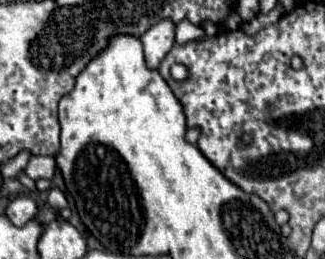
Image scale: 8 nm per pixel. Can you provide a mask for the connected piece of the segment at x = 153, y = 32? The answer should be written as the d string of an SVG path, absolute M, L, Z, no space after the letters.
M164 19L152 25L140 39L144 45L144 57L148 67L158 69L160 61L166 57L166 53L174 45L174 23L170 19Z

